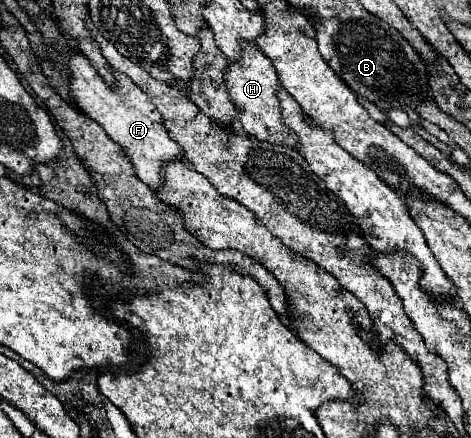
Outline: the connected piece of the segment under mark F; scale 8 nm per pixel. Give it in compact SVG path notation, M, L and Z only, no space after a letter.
M72 55L70 57L70 75L72 75L72 95L76 99L76 103L80 105L80 109L90 117L94 119L98 125L102 125L102 129L108 133L108 137L118 143L130 157L132 165L136 167L136 175L152 189L152 191L158 191L162 185L164 185L164 167L166 163L172 163L172 161L182 161L186 163L184 159L184 149L170 139L166 127L164 127L164 119L162 115L158 115L158 111L152 107L152 101L148 99L148 95L144 95L144 91L140 91L136 87L136 83L132 83L132 79L124 73L116 73L116 87L110 89L110 85L104 83L104 79L96 73L96 69L88 63L88 59L84 55Z

